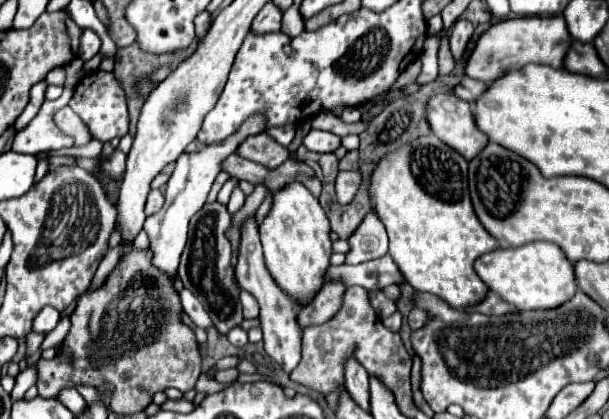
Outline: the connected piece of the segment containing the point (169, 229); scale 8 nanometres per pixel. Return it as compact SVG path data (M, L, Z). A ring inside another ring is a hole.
M252 119L252 123L244 123L244 127L240 127L240 131L236 131L236 135L230 135L224 143L212 143L208 147L202 147L200 151L180 155L180 159L176 161L176 169L166 183L164 207L158 213L146 217L146 221L144 221L144 231L148 233L150 247L154 251L152 263L156 263L156 267L160 267L162 271L168 271L170 275L176 275L180 253L186 243L188 221L206 203L206 195L208 195L216 175L220 173L220 163L230 153L236 151L236 147L242 143L242 139L246 139L248 135L256 135L260 131L264 131L264 119Z

